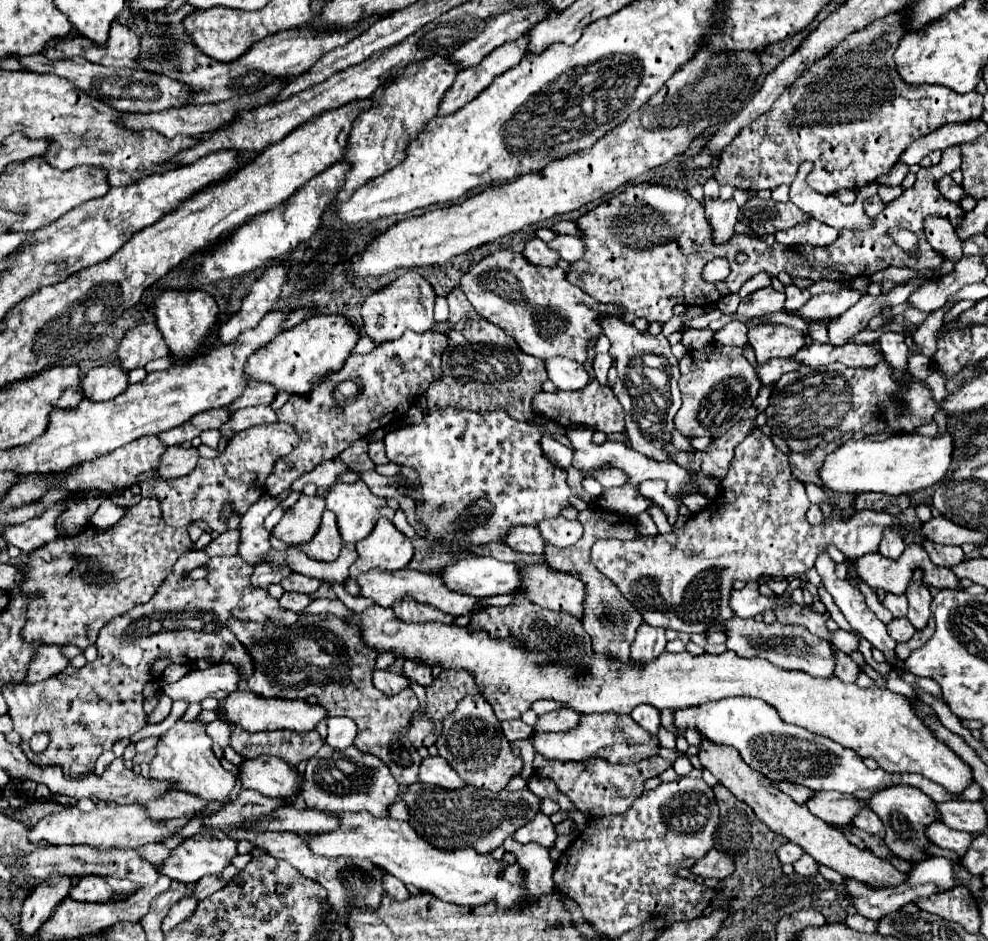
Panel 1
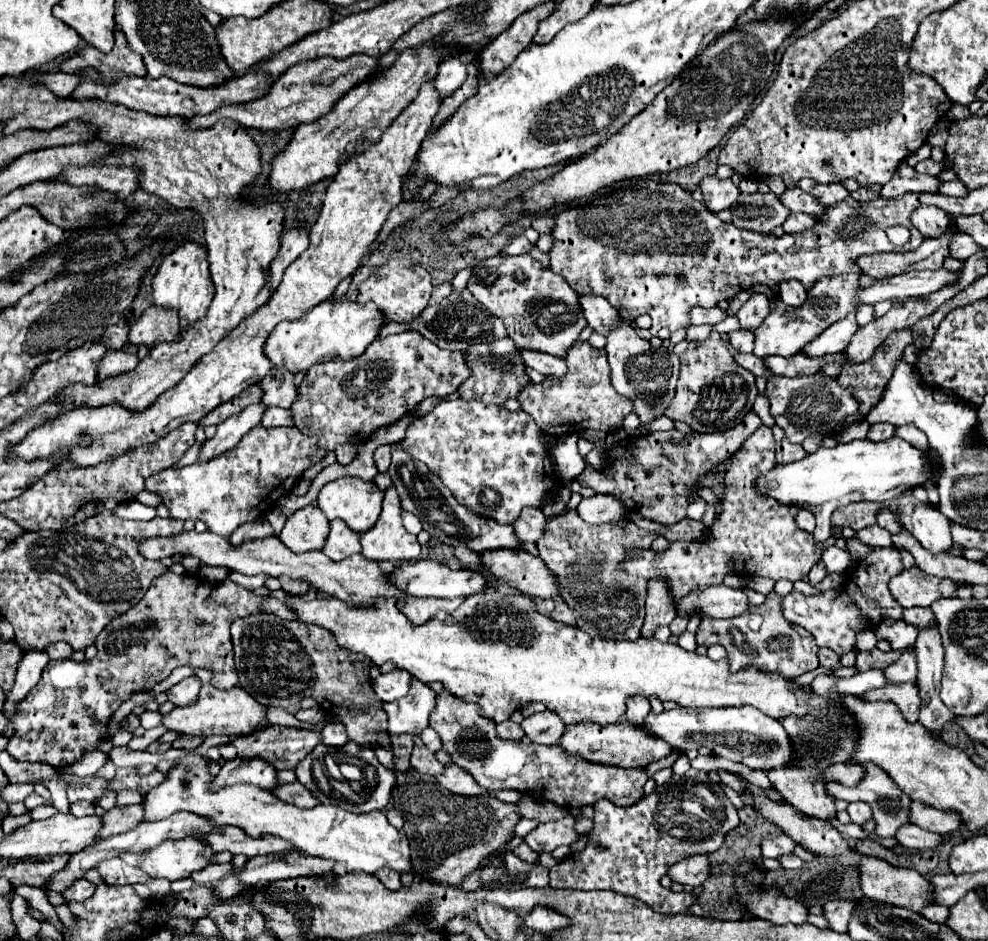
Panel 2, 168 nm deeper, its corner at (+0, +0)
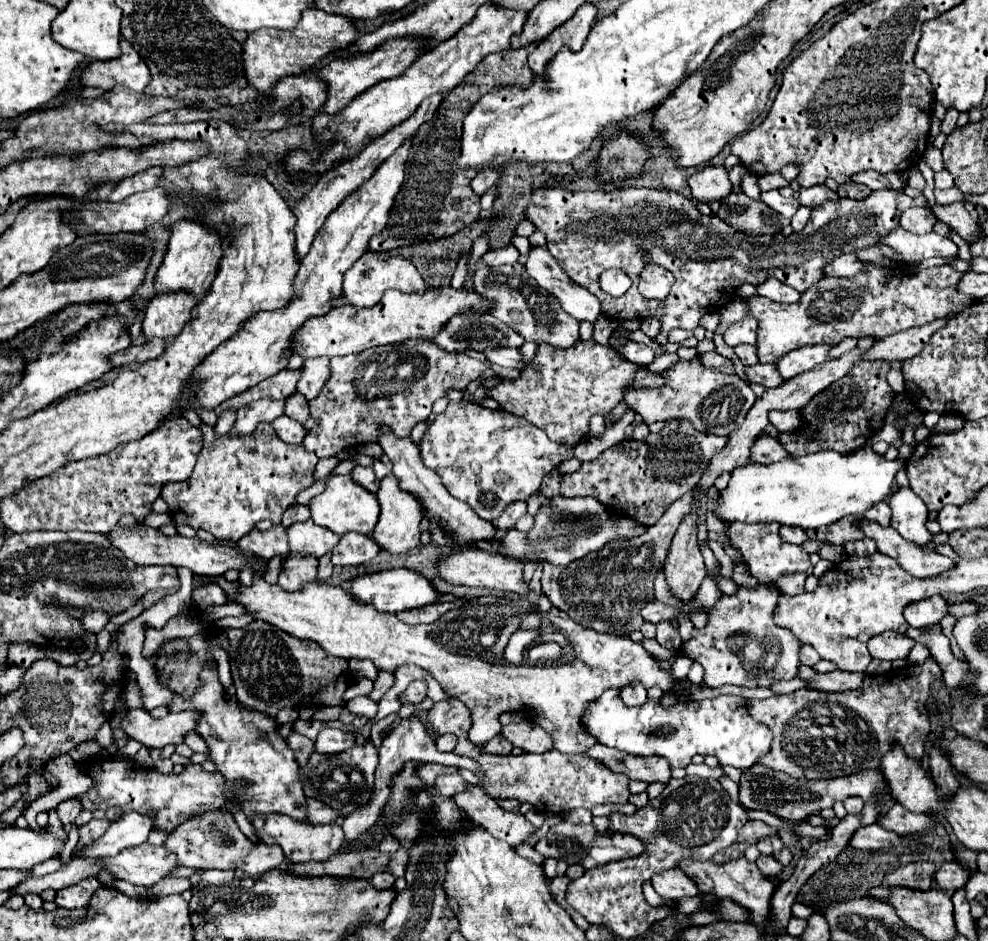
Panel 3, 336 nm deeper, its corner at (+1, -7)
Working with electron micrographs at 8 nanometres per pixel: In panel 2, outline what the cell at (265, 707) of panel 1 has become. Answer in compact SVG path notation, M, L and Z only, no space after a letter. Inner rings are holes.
M194 669L195 674L201 679L202 688L199 693L199 699L195 705L189 707L175 707L169 715L165 715L163 725L175 733L189 733L189 735L247 735L261 725L267 723L267 707L261 705L253 695L249 695L241 687L233 687L229 691L215 689L211 685L211 671L207 669Z

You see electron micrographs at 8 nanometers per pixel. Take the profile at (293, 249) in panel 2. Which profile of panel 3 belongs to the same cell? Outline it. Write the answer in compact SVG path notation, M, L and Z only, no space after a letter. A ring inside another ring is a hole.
M436 94L436 96L428 98L428 100L424 100L424 102L420 104L420 108L418 108L408 120L404 120L402 124L398 124L396 128L392 128L390 132L386 132L384 138L380 136L380 138L372 140L372 144L368 144L368 148L364 148L364 152L360 152L358 158L348 160L348 162L342 162L342 164L338 164L334 170L330 170L328 174L324 174L324 176L318 180L318 184L298 202L298 206L294 208L294 214L296 214L296 220L298 220L298 222L296 222L296 238L298 238L298 240L296 240L296 250L298 250L298 258L304 258L304 256L308 254L308 248L310 248L310 244L312 244L316 232L320 230L320 226L324 224L324 220L328 218L328 214L330 214L332 210L336 210L336 208L340 206L340 202L342 202L346 196L350 196L356 188L360 188L360 186L368 180L368 176L372 176L372 174L376 172L378 164L384 162L388 156L392 156L392 154L396 152L396 148L400 148L400 146L404 144L404 140L412 138L412 136L416 134L416 130L420 128L420 124L428 122L428 120L434 116L434 112L436 112L436 108L438 108L438 104L440 104L440 96L442 96L442 94Z

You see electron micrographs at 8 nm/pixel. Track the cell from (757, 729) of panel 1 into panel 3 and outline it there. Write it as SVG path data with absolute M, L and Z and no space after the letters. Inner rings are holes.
M610 688L598 700L586 706L580 718L582 728L596 738L598 744L628 752L632 756L664 756L670 766L684 768L692 756L716 756L722 766L734 766L746 770L768 752L772 734L762 724L748 716L748 710L738 696L718 696L700 702L680 702L674 706L662 706L660 702L646 700L642 706L630 708L622 702L620 690Z

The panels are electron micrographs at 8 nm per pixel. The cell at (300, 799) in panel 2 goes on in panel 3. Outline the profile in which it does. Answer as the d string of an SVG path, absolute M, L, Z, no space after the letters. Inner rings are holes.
M308 798L308 816L310 816L310 822L314 824L332 824L344 818L344 814L332 810L328 804L320 800L312 800L312 798Z

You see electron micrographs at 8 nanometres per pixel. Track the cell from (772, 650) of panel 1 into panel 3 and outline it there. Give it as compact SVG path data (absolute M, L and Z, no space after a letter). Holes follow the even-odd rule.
M758 584L756 588L740 586L736 594L722 596L712 608L708 624L694 630L690 640L680 646L678 654L704 666L704 684L710 688L724 684L758 688L778 680L792 680L800 666L800 640L772 624L772 612L778 598L780 590L774 584Z

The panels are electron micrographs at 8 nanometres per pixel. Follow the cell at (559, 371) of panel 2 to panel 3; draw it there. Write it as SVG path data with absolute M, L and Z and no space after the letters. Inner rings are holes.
M486 348L484 356L488 358L488 362L504 366L504 368L516 368L520 362L520 350L518 348Z

